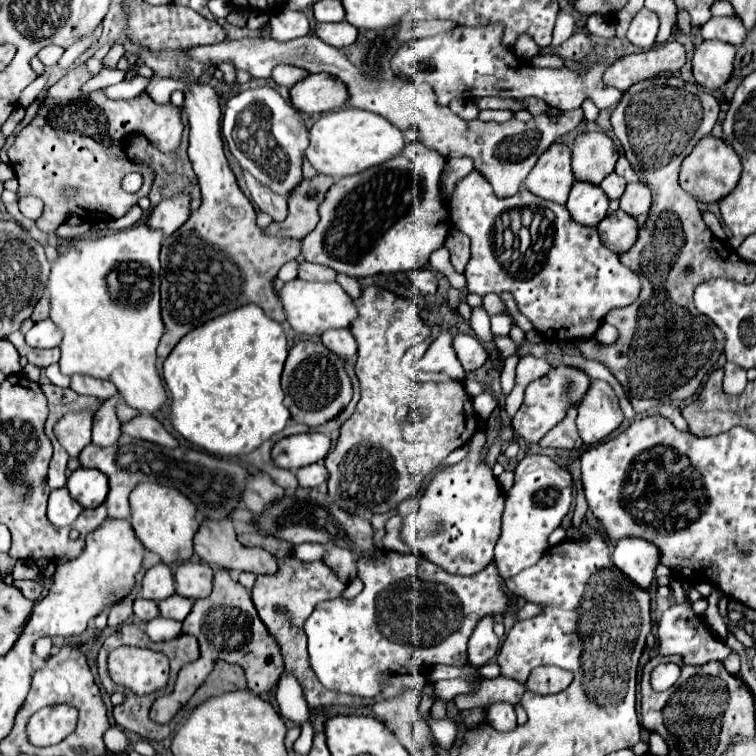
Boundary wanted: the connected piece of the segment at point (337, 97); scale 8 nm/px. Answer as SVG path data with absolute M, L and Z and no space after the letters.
M309 74L291 88L291 104L307 114L343 108L349 100L345 84L329 74Z

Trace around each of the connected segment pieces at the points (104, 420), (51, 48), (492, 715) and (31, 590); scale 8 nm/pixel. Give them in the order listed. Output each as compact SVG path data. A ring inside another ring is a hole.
M115 394L113 398L105 400L95 414L93 422L93 444L97 446L109 446L115 444L117 436L121 434L121 422L117 418L117 404L123 402L121 394Z
M50 44L42 48L37 54L37 57L41 60L45 67L51 67L55 65L55 62L57 64L63 53L63 48Z
M497 702L487 706L487 722L499 730L499 732L509 732L517 726L517 714L515 706L509 702Z
M27 580L15 582L13 586L17 586L17 588L23 592L23 596L29 598L29 600L33 600L33 602L37 602L37 600L41 598L41 592L43 592L43 586L41 586L41 584L31 584L31 582L27 582Z

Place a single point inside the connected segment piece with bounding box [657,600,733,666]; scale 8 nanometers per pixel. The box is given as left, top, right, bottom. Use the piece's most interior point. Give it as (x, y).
(682, 632)

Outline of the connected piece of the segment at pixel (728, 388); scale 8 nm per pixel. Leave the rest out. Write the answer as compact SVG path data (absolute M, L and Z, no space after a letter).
M725 364L725 382L723 382L723 390L727 394L741 394L745 384L747 384L747 376L745 370L741 370L741 366L737 364Z

